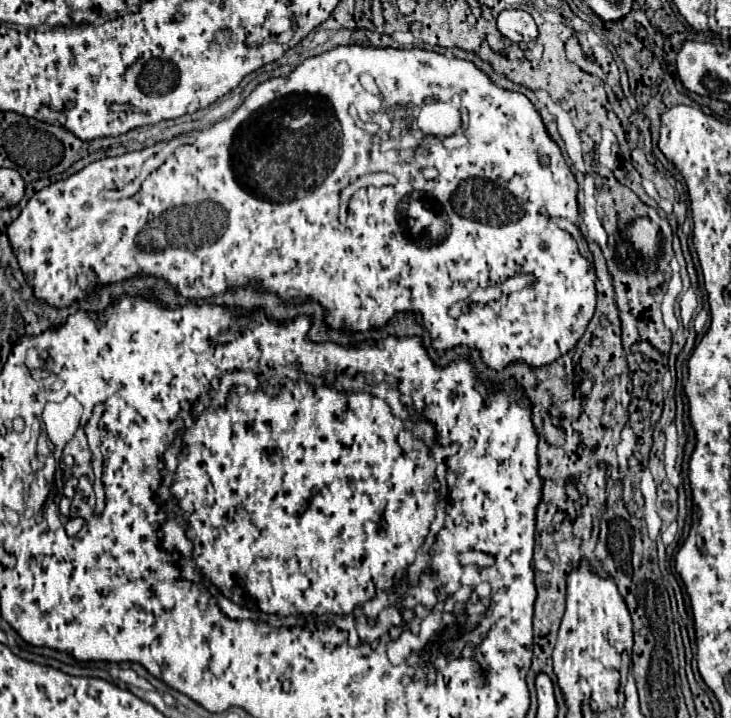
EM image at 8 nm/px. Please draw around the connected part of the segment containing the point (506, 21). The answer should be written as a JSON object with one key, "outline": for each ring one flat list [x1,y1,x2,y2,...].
{"outline":[[503,10,497,18,499,32,511,42,533,42,537,38,537,24,525,10]]}

